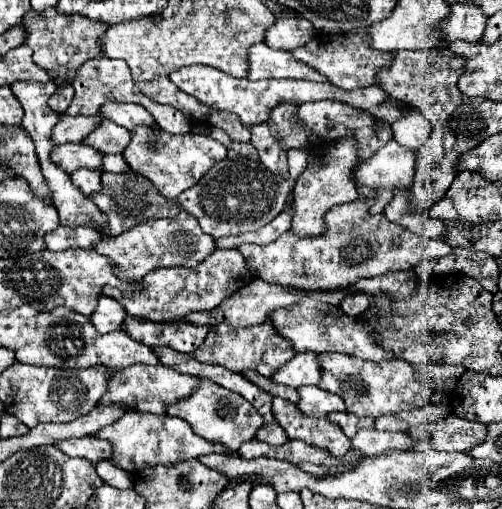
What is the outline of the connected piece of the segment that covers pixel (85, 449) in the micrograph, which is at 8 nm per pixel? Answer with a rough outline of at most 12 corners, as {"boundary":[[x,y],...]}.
{"boundary":[[99,437],[59,441],[69,457],[85,457],[91,463],[113,455],[109,441]]}

